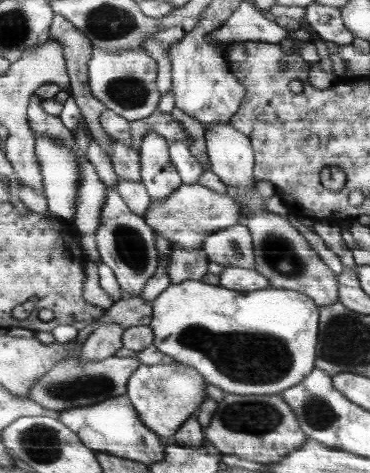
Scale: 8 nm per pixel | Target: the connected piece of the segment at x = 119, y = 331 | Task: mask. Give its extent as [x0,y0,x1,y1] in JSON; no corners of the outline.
[82,323,126,361]

